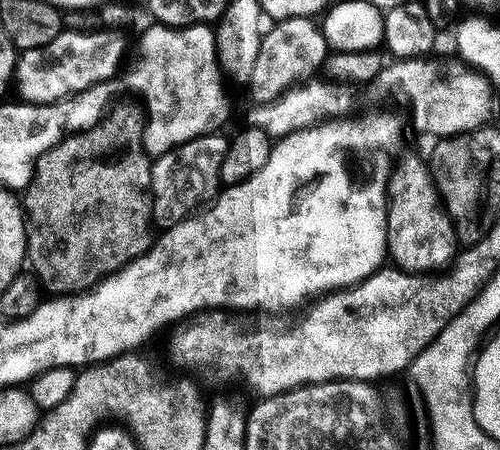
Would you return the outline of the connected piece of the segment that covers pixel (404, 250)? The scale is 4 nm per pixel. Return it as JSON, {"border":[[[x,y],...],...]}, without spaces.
{"border":[[[417,155],[405,160],[387,191],[391,200],[387,207],[388,258],[402,271],[437,273],[448,268],[459,251],[457,229],[437,194],[432,170],[426,162],[424,165]]]}

